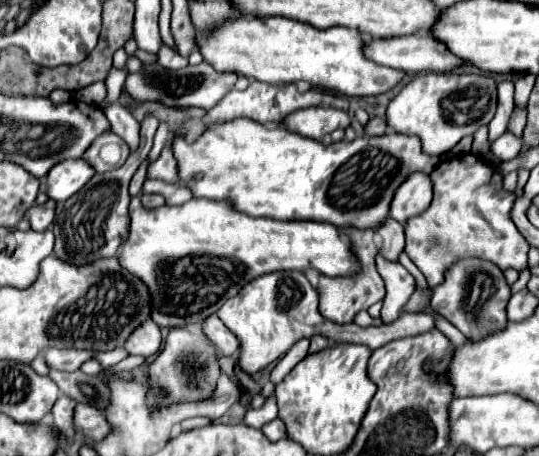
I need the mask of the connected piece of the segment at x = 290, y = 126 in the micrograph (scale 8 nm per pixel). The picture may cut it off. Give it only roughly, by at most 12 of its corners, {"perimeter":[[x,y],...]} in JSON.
{"perimeter":[[307,107],[287,115],[287,131],[319,141],[349,125],[339,109]]}

